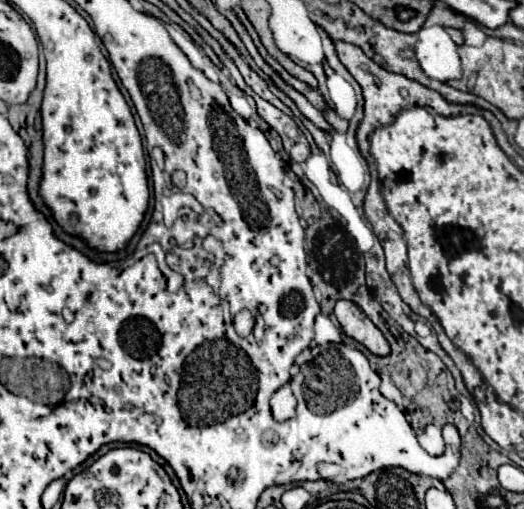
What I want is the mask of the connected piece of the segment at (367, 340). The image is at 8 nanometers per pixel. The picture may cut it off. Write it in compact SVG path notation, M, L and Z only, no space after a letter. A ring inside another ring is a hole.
M339 299L335 305L335 317L341 323L345 335L353 337L357 343L365 345L375 355L389 355L391 349L387 339L355 303Z

